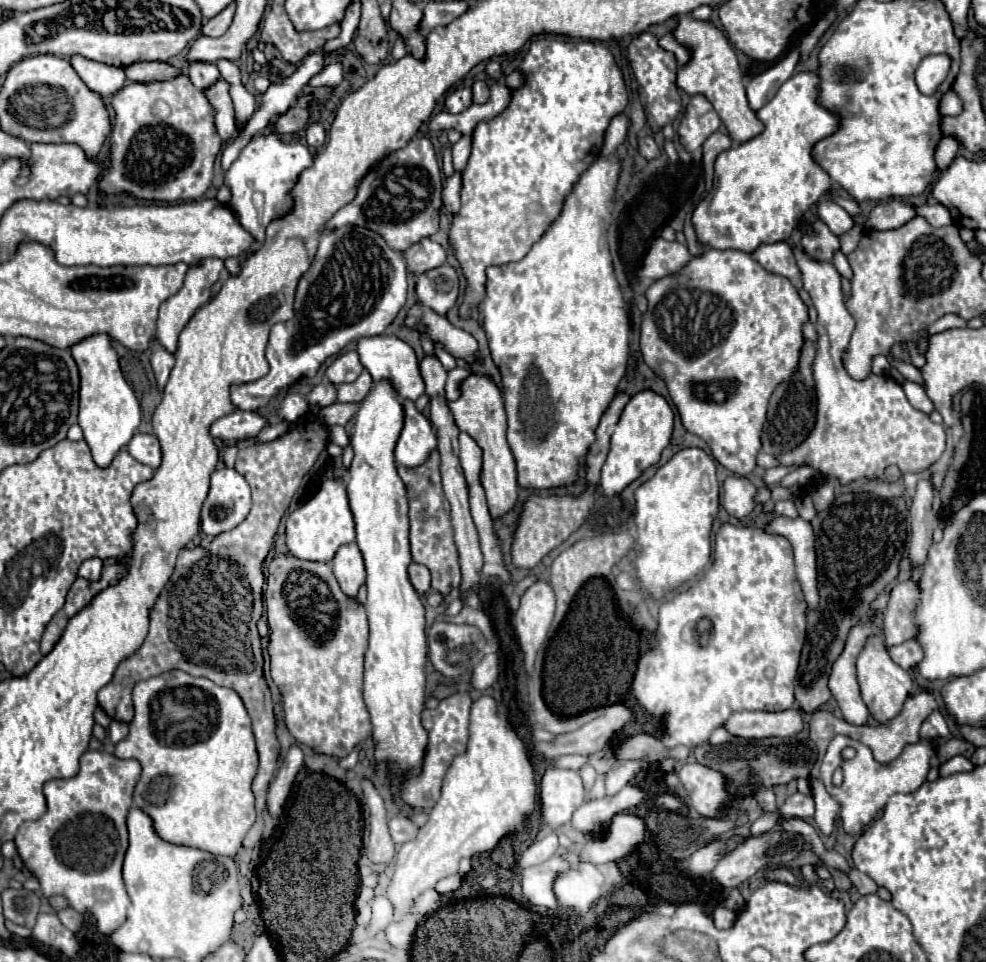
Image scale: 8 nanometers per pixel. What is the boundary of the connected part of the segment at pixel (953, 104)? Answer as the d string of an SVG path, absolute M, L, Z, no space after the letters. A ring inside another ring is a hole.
M954 90L946 92L940 102L940 114L942 116L956 116L956 114L960 114L960 110L962 110L962 102L956 96L956 92Z

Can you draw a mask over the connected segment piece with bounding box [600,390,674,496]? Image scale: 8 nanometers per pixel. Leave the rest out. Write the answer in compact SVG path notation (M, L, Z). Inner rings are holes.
M642 390L630 398L630 402L626 404L626 408L616 424L616 430L614 430L612 442L610 442L610 452L608 452L606 464L602 466L600 486L606 496L622 492L648 466L652 466L660 460L662 450L670 444L672 420L674 420L672 408L660 394L656 394L652 390Z

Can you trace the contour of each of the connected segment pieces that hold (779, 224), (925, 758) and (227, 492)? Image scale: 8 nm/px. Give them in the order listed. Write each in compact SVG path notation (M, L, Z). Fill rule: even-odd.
M800 72L788 78L780 86L776 96L756 112L758 120L762 120L764 124L764 132L718 154L714 166L714 188L706 194L706 198L696 206L692 214L692 226L700 244L710 248L734 248L750 254L760 244L788 240L798 222L798 216L804 214L830 190L830 178L812 160L810 150L817 141L834 133L838 128L838 116L816 104L816 88L816 72Z
M836 736L828 746L820 772L822 772L822 782L824 782L826 790L840 802L840 820L842 820L844 830L848 834L862 832L878 816L878 812L884 810L888 796L892 796L896 792L916 792L926 782L926 776L930 770L930 760L934 758L934 754L936 754L936 750L934 750L932 742L920 740L916 744L906 746L906 750L894 762L880 764L872 758L872 752L864 744L860 744L848 736ZM846 746L856 748L856 756L852 760L844 762L840 758L840 752ZM838 766L844 768L844 782L840 786L834 786L832 774Z
M218 468L212 474L210 492L202 506L202 532L216 536L238 526L250 512L250 486L234 468Z

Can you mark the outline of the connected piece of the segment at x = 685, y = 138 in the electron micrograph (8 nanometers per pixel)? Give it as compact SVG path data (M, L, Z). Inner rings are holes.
M692 96L678 124L678 136L688 152L698 150L704 140L720 128L722 120L704 96Z

